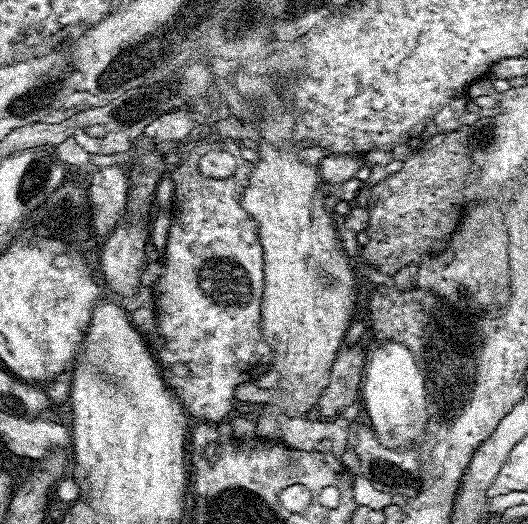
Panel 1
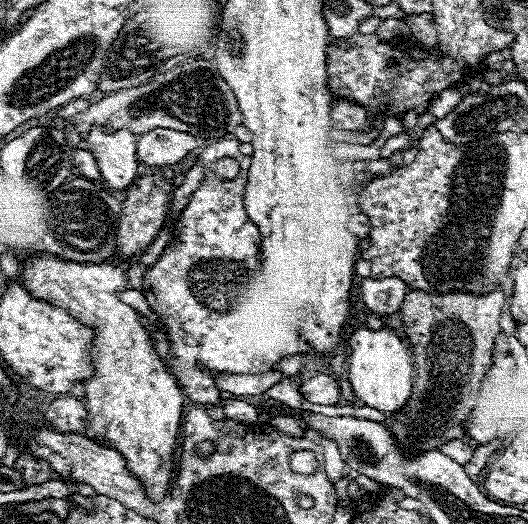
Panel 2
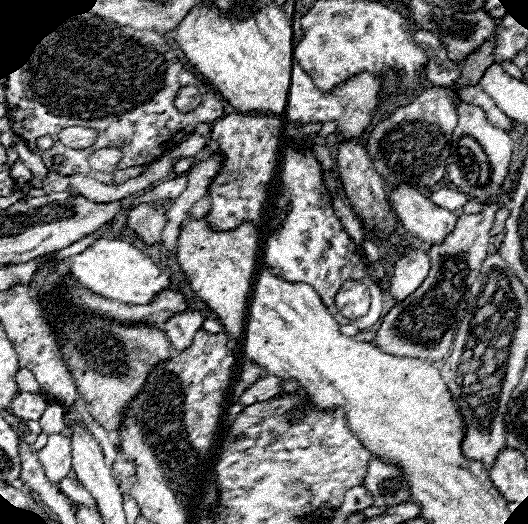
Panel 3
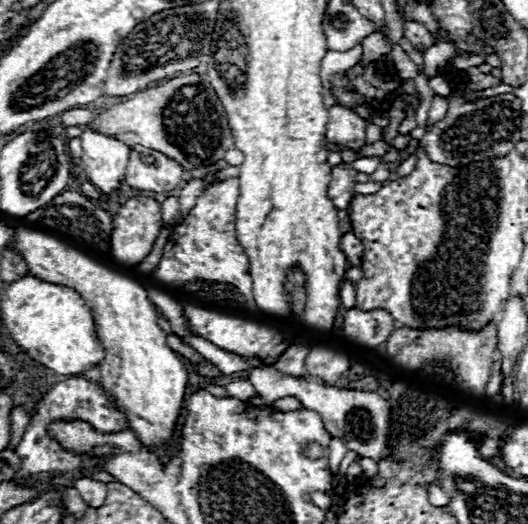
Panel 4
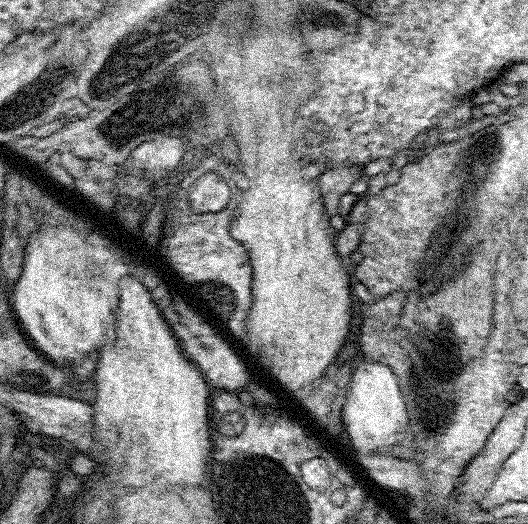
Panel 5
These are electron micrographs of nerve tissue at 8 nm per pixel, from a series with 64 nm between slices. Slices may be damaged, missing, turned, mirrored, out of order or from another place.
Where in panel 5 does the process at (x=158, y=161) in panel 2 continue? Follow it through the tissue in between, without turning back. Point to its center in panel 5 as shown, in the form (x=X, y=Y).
(x=154, y=155)

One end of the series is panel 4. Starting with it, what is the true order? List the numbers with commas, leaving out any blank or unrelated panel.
4, 2, 3, 5, 1

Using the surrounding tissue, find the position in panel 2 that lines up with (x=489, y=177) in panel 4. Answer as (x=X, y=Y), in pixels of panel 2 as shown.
(x=495, y=161)

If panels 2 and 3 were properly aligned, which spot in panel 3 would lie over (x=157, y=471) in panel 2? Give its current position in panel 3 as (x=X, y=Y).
(x=204, y=46)

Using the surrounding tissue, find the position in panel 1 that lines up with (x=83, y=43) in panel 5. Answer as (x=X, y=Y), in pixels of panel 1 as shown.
(x=89, y=43)

